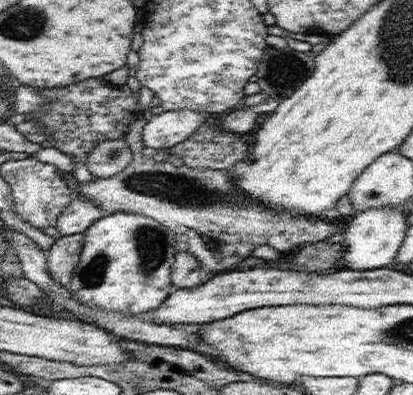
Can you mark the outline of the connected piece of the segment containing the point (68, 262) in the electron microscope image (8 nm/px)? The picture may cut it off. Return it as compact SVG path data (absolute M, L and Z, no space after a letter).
M85 232L55 238L47 253L47 266L51 278L60 285L71 282L73 267L81 258Z

